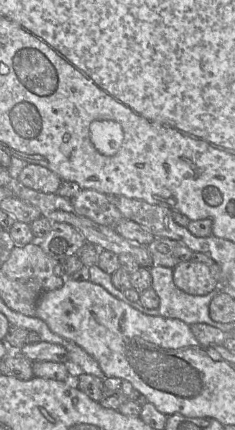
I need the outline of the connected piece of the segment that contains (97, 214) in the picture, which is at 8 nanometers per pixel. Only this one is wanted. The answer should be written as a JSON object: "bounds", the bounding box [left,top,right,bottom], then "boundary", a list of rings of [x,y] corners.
{"bounds":[70,189,123,228],"boundary":[[[81,189],[70,201],[77,214],[98,224],[113,228],[123,219],[111,197],[95,190]]]}

